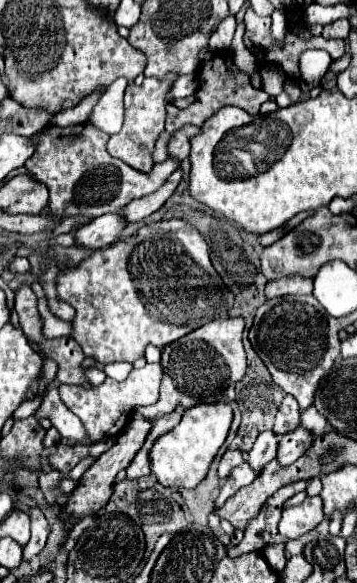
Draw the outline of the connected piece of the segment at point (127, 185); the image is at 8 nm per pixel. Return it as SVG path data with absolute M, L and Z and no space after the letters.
M79 124L73 128L61 130L59 126L47 126L37 140L37 150L25 162L25 168L31 176L43 182L49 188L49 210L57 216L89 216L97 218L109 212L119 212L131 200L143 198L157 190L179 162L167 158L161 164L155 164L149 174L143 174L125 162L111 158L105 150L109 136L101 130L95 130L91 124Z

